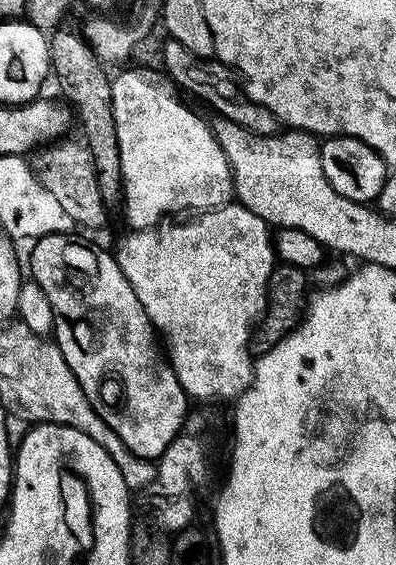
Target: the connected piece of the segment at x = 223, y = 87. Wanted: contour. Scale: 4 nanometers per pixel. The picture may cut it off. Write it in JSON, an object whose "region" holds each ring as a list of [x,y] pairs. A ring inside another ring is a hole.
{"region":[[[170,38],[164,39],[162,71],[175,81],[184,93],[192,92],[199,100],[204,100],[222,119],[233,122],[255,136],[274,136],[280,131],[279,120],[265,106],[247,99],[241,94],[241,84],[238,79],[230,80],[226,64],[220,64],[218,59],[194,56],[185,46]]]}

